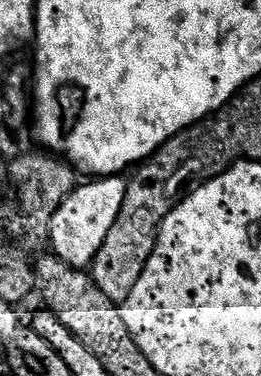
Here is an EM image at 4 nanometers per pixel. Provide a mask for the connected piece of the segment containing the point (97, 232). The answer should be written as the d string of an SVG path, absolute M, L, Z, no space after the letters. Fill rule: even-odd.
M124 176L103 177L90 180L90 185L78 184L77 190L55 211L49 224L47 240L51 244L51 252L63 263L76 269L88 270L93 264L95 255L99 255L99 247L103 247L103 239L107 239L111 227L119 219L119 211L123 207L125 198Z

